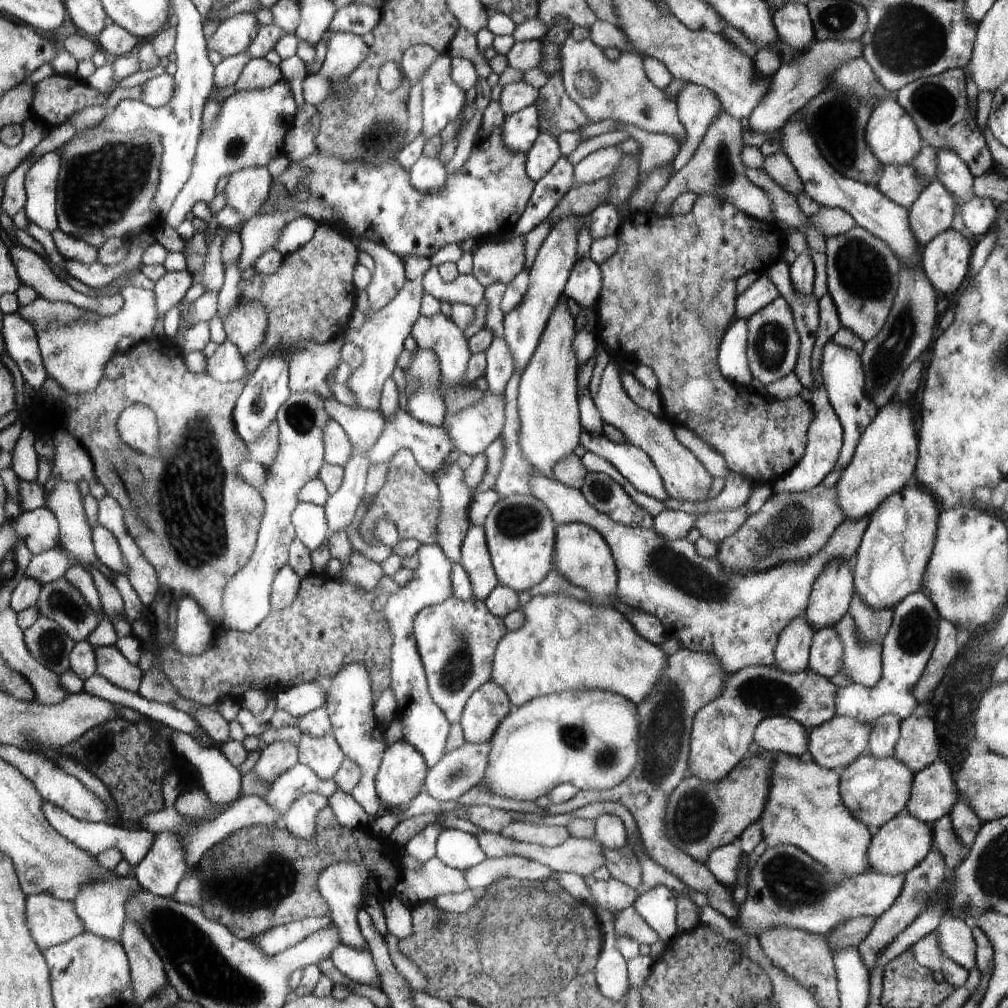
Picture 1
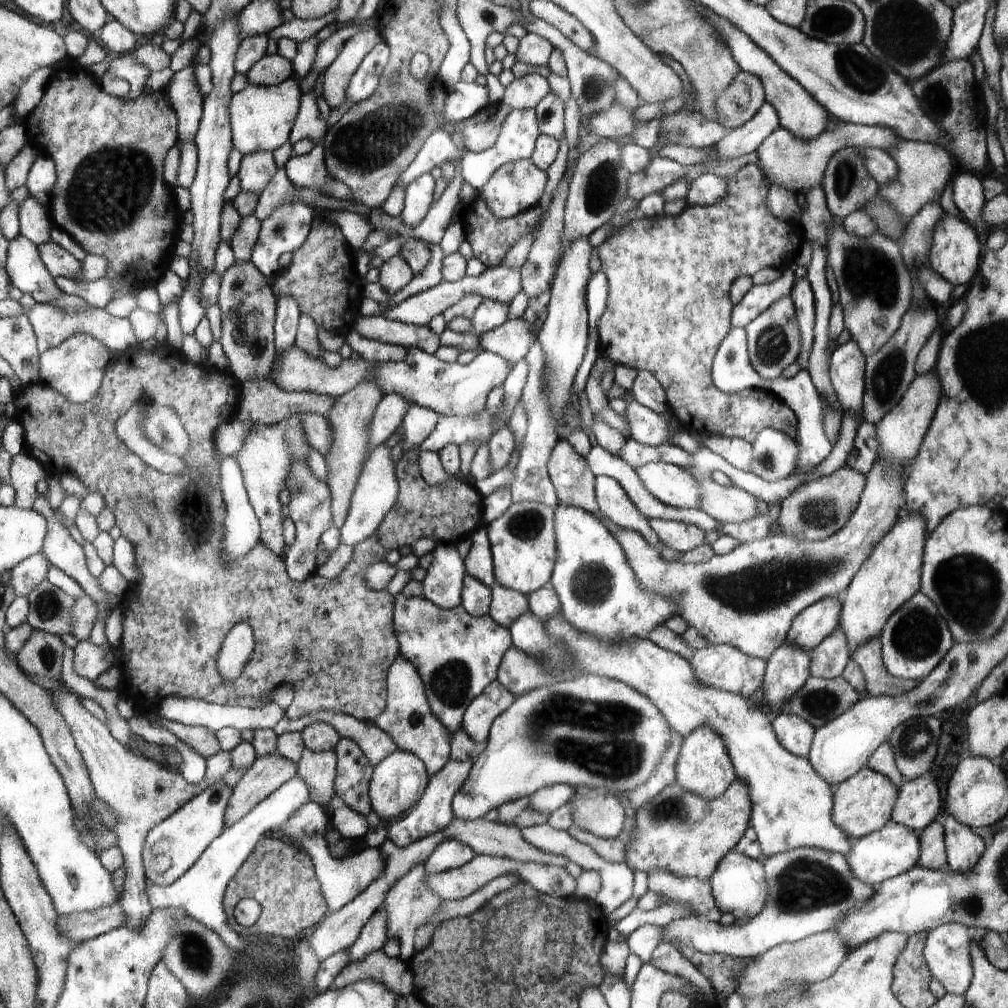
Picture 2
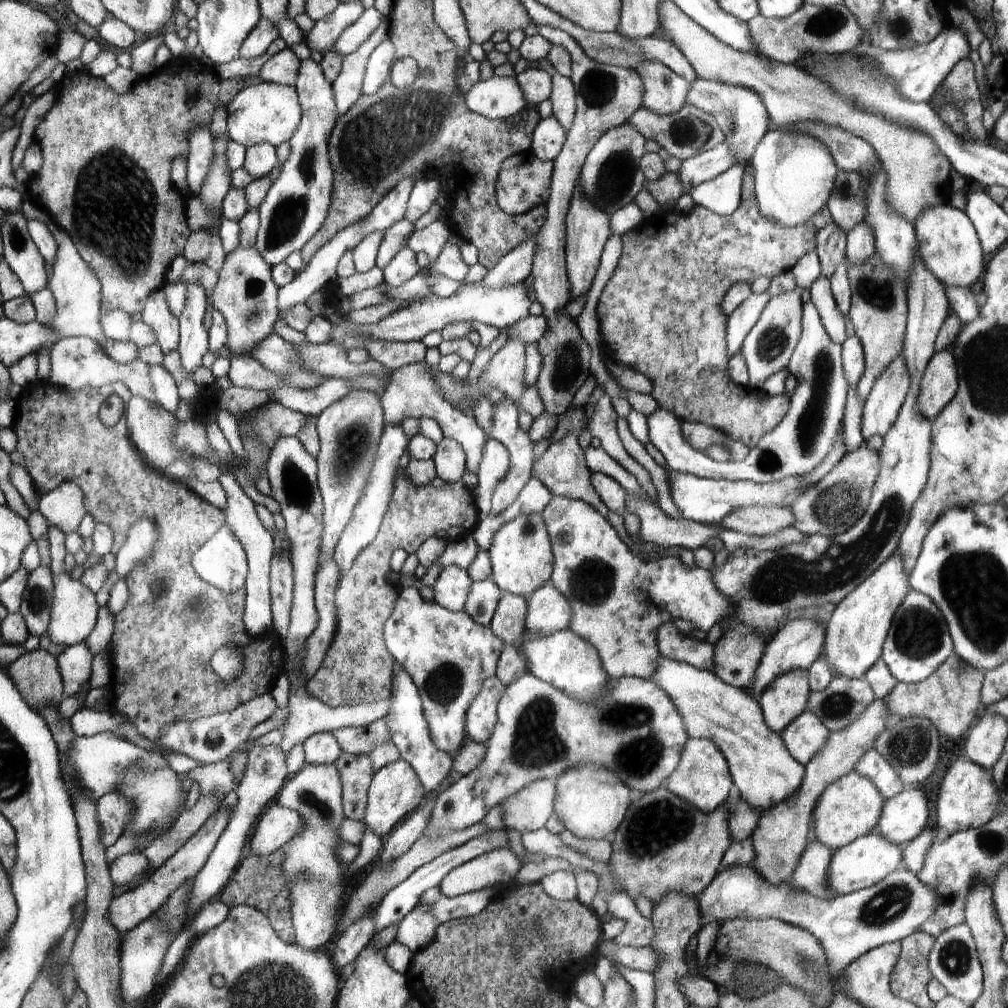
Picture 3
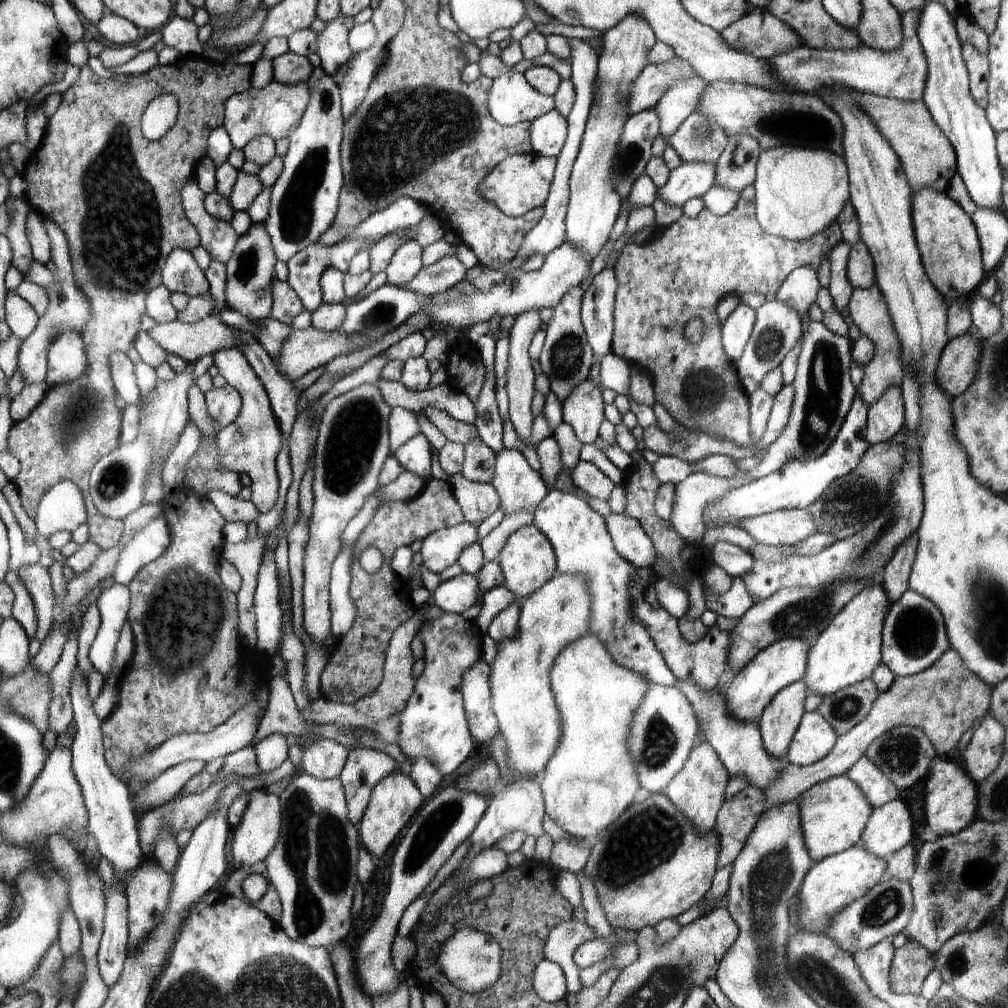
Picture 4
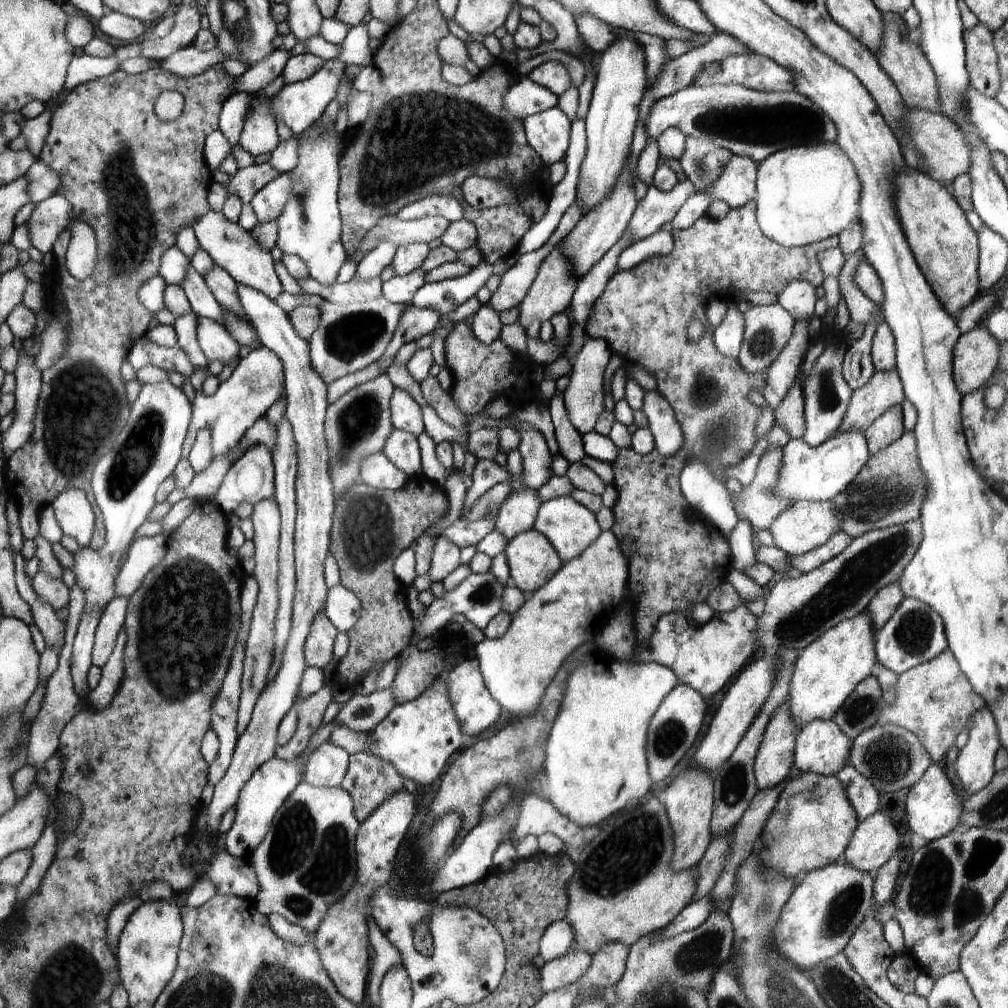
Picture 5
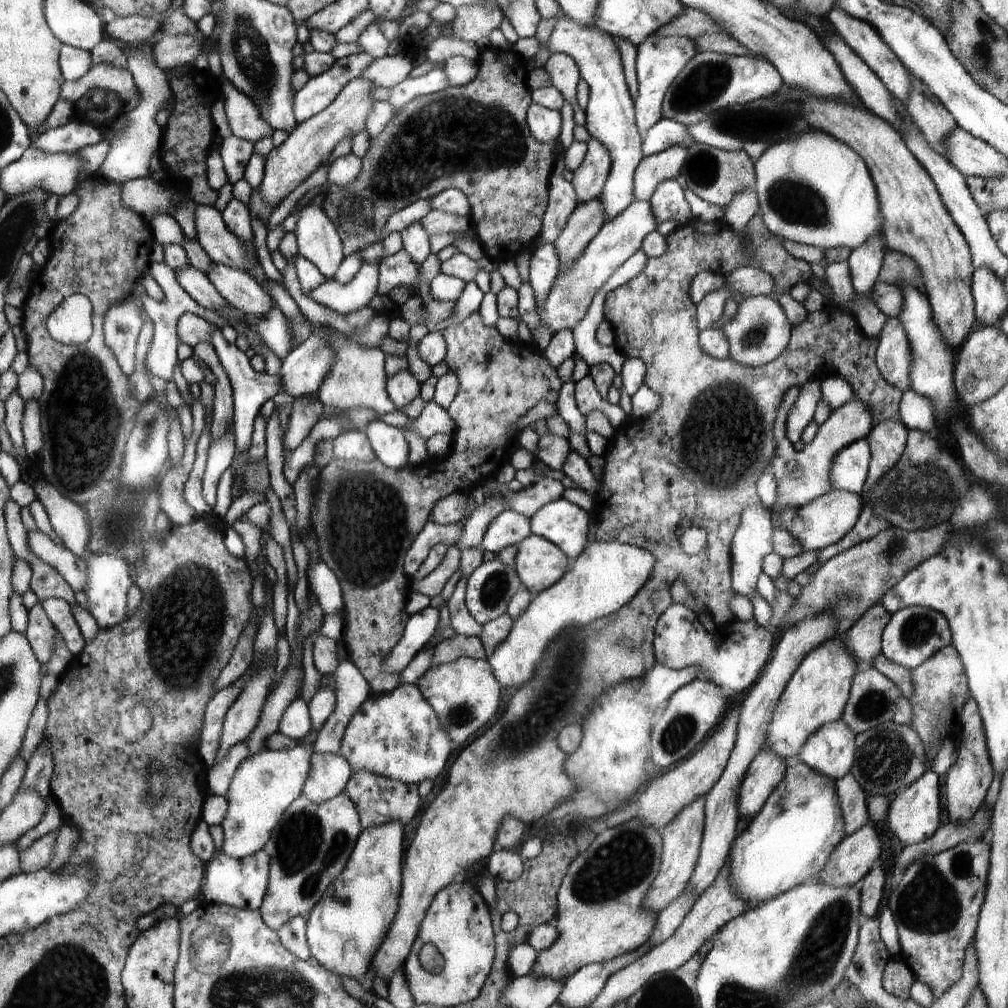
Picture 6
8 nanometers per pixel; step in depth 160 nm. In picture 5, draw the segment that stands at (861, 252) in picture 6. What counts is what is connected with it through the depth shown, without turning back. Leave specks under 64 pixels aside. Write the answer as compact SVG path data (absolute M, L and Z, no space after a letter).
M872 321L865 326L862 337L846 348L842 362L842 375L853 392L862 388L876 372L871 359L871 346L877 328L877 322Z

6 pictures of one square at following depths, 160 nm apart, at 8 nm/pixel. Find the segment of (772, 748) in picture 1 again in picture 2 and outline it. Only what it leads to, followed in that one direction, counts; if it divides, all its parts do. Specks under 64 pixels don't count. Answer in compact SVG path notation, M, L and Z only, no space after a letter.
M785 712L772 716L771 721L782 746L798 757L808 758L816 728L806 719Z

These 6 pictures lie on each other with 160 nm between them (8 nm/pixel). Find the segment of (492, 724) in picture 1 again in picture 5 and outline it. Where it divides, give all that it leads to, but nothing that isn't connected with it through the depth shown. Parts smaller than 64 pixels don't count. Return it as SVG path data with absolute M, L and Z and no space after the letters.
M477 656L466 659L448 670L448 692L458 722L469 740L482 734L484 730L488 730L502 714L501 703L493 697L493 694L490 694L485 685L484 675L480 669L480 660Z

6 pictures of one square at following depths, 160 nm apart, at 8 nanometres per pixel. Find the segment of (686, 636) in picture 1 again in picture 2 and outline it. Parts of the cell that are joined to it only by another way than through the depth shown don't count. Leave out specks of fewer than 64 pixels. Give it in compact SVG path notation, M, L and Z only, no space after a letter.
M876 459L868 473L868 484L861 494L856 512L849 518L848 524L830 537L811 541L804 537L772 535L765 539L755 539L739 543L732 552L725 555L714 554L703 563L683 564L666 562L660 550L650 544L638 531L610 527L610 532L618 539L628 555L634 574L645 589L653 593L662 593L665 597L678 597L681 602L681 617L690 626L694 626L710 645L729 644L739 648L744 654L763 658L767 662L777 648L784 642L795 620L810 605L826 598L840 599L857 572L869 560L874 547L897 525L905 502L905 484L909 479L906 469L894 465L885 465Z

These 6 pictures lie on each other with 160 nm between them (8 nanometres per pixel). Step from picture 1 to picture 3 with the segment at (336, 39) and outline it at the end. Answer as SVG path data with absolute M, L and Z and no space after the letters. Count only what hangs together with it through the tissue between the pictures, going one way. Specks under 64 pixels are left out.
M390 15L383 16L378 28L353 53L343 56L340 72L331 84L339 116L344 114L363 94L362 85L367 60L374 49L389 39Z

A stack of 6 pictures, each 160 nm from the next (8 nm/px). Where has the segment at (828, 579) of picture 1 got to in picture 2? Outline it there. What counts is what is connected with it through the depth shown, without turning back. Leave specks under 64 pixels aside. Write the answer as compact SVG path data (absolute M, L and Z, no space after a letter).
M826 598L810 605L795 618L785 640L810 653L840 624L840 599Z

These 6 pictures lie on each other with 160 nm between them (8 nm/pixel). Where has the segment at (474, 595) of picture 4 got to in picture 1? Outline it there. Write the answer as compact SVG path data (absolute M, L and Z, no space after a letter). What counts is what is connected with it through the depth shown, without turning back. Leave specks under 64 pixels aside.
M438 543L421 544L416 555L418 556L418 568L412 571L412 580L401 590L389 595L382 607L385 610L387 625L393 634L392 682L389 688L397 704L397 713L394 719L398 719L402 726L402 740L416 747L423 754L429 768L432 768L444 756L450 724L430 696L425 667L413 636L413 618L422 609L441 605L445 600L454 597L453 561Z

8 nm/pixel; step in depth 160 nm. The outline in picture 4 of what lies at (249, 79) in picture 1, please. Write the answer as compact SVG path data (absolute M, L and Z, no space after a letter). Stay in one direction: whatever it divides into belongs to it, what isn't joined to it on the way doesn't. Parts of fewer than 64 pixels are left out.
M288 51L272 59L274 80L283 85L295 85L309 80L316 64L311 57Z

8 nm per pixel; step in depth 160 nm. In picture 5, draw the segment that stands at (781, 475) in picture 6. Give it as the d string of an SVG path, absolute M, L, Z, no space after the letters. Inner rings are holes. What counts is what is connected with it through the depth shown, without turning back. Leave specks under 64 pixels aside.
M810 315L803 319L795 319L796 324L790 340L776 357L776 360L767 368L765 387L761 390L764 400L770 402L772 408L779 406L781 401L793 387L801 372L800 366L805 357L805 345L810 342L808 324L814 318ZM876 371L862 388L852 393L842 424L834 436L847 431L864 432L886 410L905 401L901 377L894 371ZM770 445L769 449L761 456L760 462L756 467L756 472L750 486L742 488L742 492L738 498L734 498L729 494L731 503L734 505L736 514L751 522L752 530L755 533L768 530L773 522L777 520L780 514L794 502L789 502L784 497L779 497L775 491L781 474L783 465L783 447L780 445Z

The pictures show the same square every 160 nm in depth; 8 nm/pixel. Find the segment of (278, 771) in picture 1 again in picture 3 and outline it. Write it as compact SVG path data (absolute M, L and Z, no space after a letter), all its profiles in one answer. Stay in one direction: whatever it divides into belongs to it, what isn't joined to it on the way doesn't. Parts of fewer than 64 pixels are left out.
M218 809L212 814L203 826L178 850L178 852L166 861L156 872L144 882L137 884L131 890L119 897L115 897L111 906L111 919L125 936L132 929L139 927L144 921L151 919L154 914L160 912L162 906L170 900L174 892L185 880L192 880L196 873L205 865L210 853L215 849L215 844L228 826L231 812Z

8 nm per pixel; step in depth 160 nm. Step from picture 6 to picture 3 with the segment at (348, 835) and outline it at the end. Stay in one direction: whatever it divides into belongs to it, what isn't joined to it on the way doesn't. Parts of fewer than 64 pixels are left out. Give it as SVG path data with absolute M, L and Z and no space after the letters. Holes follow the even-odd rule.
M306 764L294 776L287 780L277 794L277 803L288 810L296 811L305 825L298 831L298 837L284 846L286 864L282 864L286 879L290 878L292 889L292 922L295 941L305 948L316 948L322 942L328 942L334 930L339 928L340 902L344 896L344 870L336 852L340 843L341 824L345 821L344 785L341 782L337 766ZM326 928L326 938L322 930Z

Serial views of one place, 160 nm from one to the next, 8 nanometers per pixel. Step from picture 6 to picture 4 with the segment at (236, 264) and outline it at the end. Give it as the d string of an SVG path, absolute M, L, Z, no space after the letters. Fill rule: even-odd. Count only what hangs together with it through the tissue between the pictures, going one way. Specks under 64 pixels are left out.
M188 180L184 188L184 201L189 221L200 232L200 244L211 254L211 260L226 264L239 239L232 223L214 218L205 209L204 194L193 180ZM276 276L272 279L271 291L274 308L271 310L270 317L279 320L281 323L290 324L304 307L301 300L287 281L281 281Z

